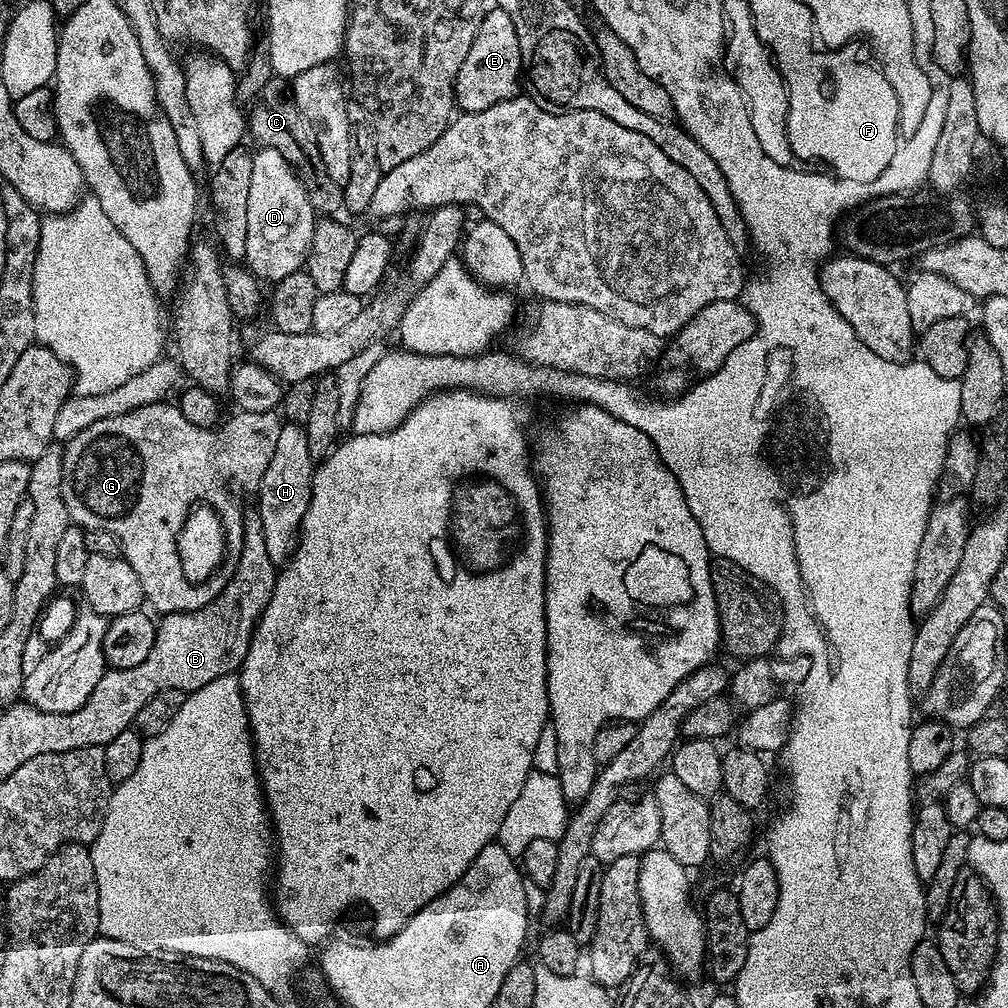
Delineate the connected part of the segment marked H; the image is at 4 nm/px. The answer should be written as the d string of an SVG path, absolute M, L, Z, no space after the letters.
M291 422L281 423L274 455L270 457L270 466L266 466L266 474L260 479L260 493L256 496L256 504L260 507L258 515L266 538L266 552L278 566L287 564L300 544L300 527L312 497L313 471L310 442L306 442L303 427Z

